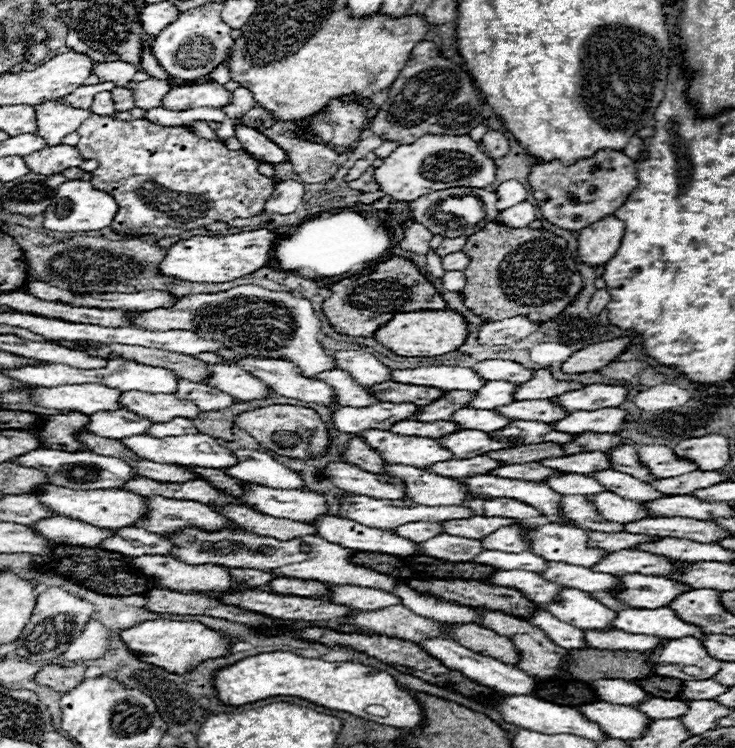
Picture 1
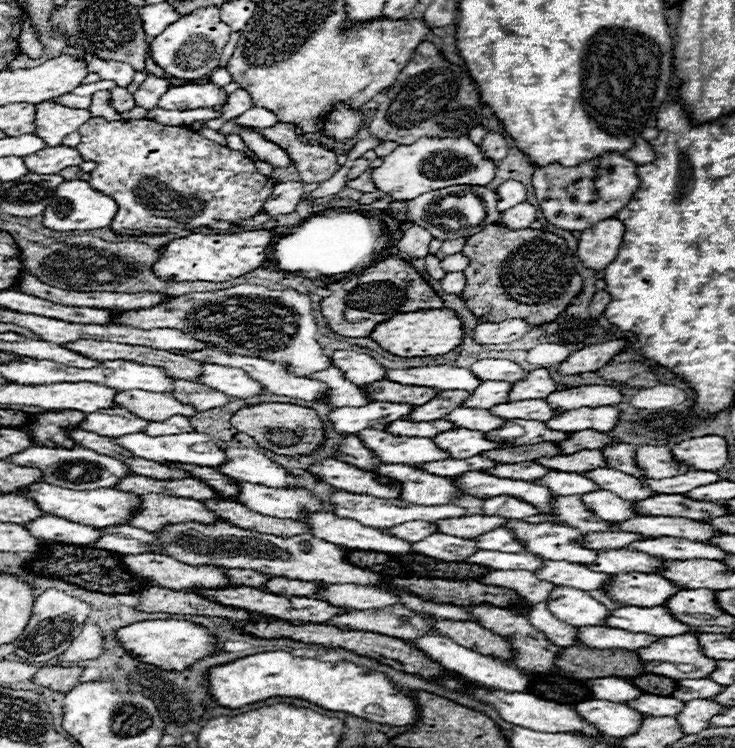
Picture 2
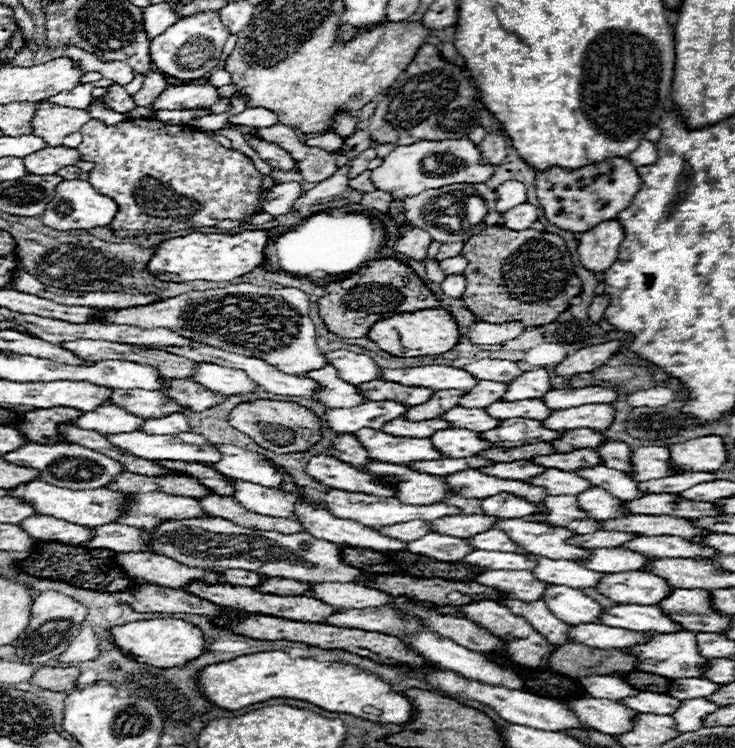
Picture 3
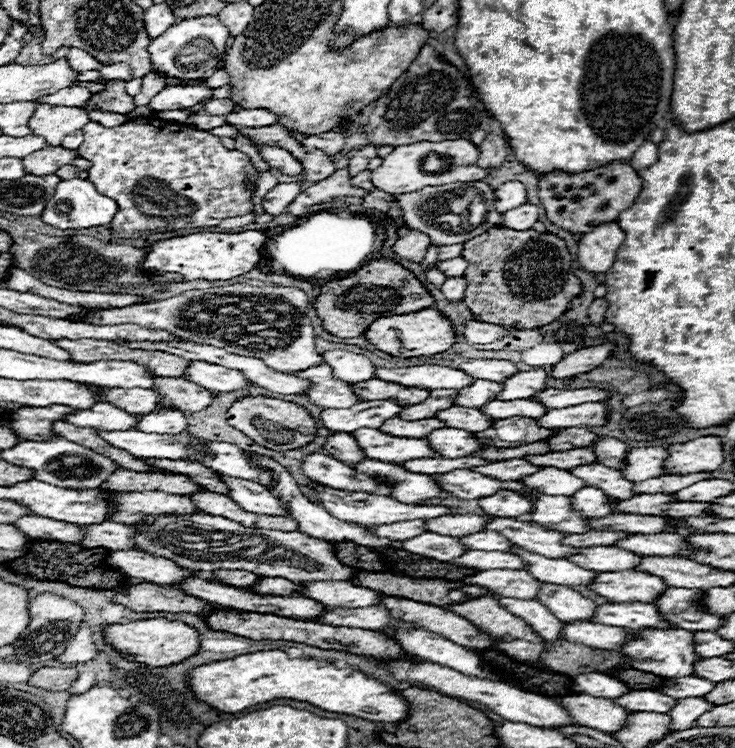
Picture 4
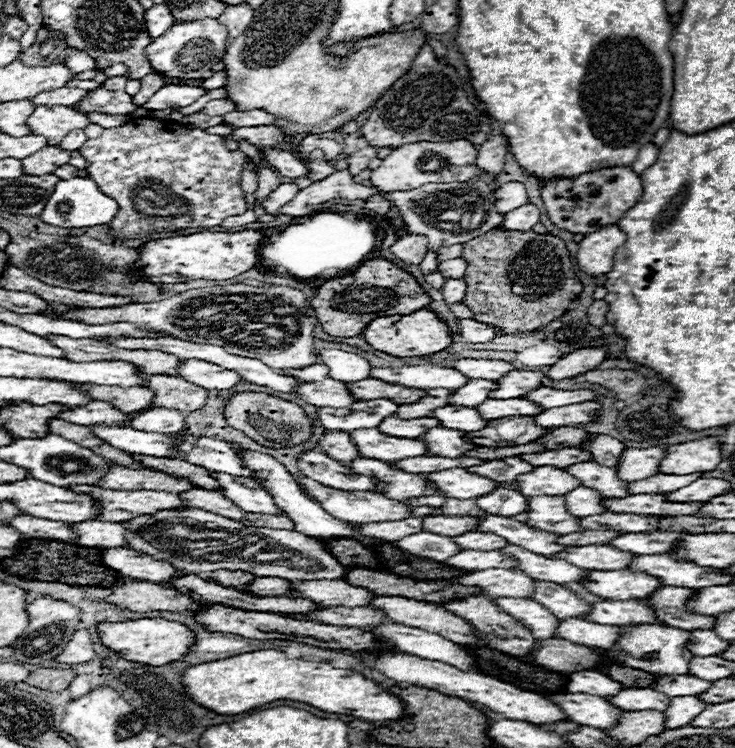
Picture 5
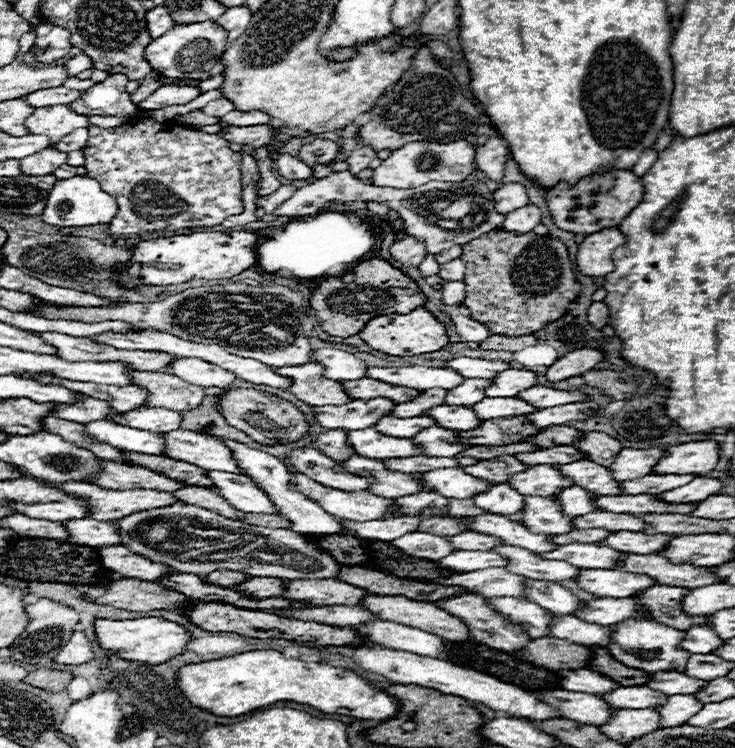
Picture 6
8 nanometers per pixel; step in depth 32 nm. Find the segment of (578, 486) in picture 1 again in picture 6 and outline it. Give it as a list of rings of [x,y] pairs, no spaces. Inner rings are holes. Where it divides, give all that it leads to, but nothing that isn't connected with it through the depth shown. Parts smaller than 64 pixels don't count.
[[[548,464],[532,466],[530,470],[512,476],[510,484],[516,490],[520,490],[520,494],[524,494],[524,496],[528,496],[528,494],[558,494],[564,488],[574,486],[574,482],[568,476],[564,476],[562,472],[558,472],[556,468],[552,468]]]

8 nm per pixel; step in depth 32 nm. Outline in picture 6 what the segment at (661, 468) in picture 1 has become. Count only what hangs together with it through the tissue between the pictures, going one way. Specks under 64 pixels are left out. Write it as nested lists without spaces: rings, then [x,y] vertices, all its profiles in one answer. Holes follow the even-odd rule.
[[[622,448],[620,454],[616,456],[616,462],[610,466],[610,470],[620,480],[636,480],[654,474],[654,466],[662,456],[664,456],[662,448],[648,448],[648,450]]]

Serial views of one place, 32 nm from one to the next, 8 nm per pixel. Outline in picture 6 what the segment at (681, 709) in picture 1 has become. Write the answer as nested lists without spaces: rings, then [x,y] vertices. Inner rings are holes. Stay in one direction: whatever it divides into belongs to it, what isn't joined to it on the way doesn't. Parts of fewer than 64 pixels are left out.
[[[620,686],[610,694],[602,696],[610,706],[614,708],[632,708],[632,710],[642,710],[642,708],[654,708],[662,706],[666,702],[666,694],[660,694],[656,690],[650,690],[648,686]]]

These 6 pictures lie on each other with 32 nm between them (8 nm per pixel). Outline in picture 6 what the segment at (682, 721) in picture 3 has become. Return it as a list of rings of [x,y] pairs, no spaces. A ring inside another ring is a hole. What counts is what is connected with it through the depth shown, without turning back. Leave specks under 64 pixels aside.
[[[668,696],[668,702],[658,710],[662,720],[660,726],[674,728],[686,724],[694,714],[700,712],[704,704],[698,702],[694,696]]]

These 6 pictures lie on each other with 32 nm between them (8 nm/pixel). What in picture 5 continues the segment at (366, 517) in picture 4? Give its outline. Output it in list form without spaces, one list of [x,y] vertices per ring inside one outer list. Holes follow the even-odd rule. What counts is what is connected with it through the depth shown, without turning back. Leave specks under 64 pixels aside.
[[[302,478],[300,486],[308,490],[308,494],[320,502],[328,514],[340,518],[342,522],[354,522],[354,524],[368,524],[368,522],[390,522],[390,520],[404,520],[404,518],[426,518],[426,516],[438,516],[444,514],[444,508],[430,508],[430,506],[420,506],[420,508],[410,508],[398,500],[384,498],[382,494],[372,494],[372,492],[344,492],[344,490],[334,490],[328,486],[322,486],[310,478]]]

